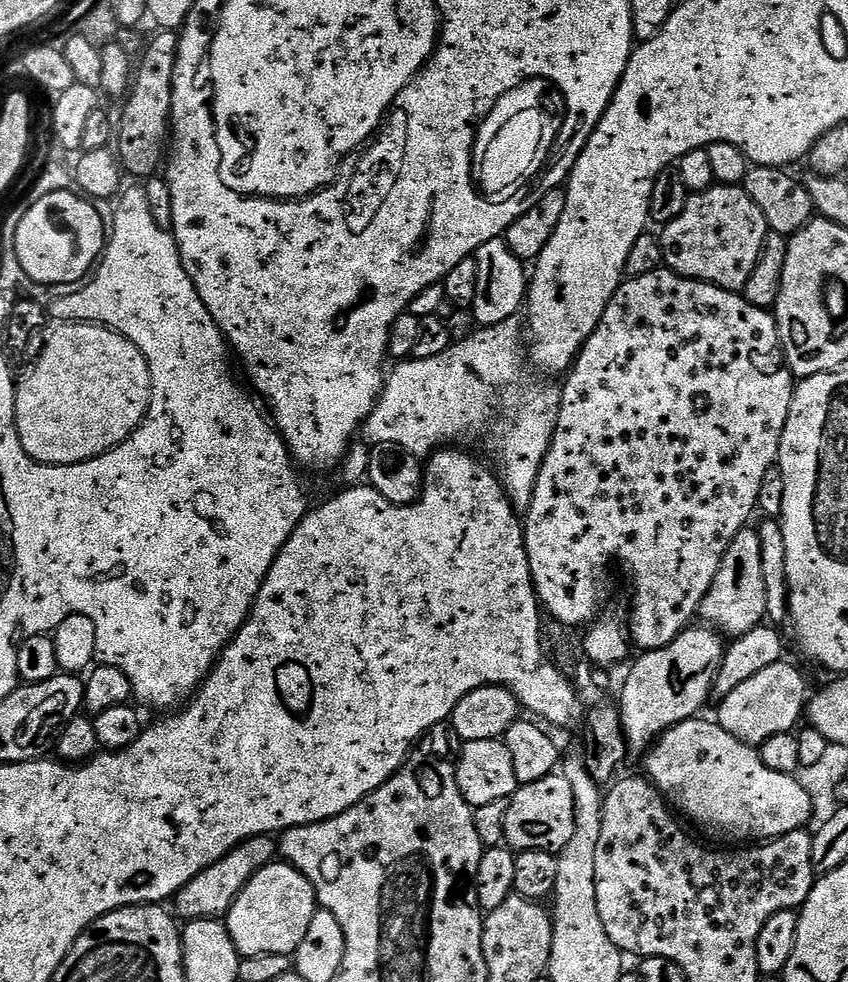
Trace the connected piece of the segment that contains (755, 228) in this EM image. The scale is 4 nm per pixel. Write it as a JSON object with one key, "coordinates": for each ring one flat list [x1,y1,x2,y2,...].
{"coordinates":[[716,184,704,192,691,193,682,214,663,225,659,238,665,265,671,271,685,276,687,280,701,280,703,284,716,284,729,290,743,290,746,278,750,278,750,273,762,254,764,239,767,238,769,231,762,210,754,206,754,198,750,198,750,194,746,194,743,187]]}

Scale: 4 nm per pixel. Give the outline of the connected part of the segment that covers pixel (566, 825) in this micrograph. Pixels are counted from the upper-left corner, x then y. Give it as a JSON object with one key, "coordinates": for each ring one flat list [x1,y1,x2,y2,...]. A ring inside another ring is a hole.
{"coordinates":[[553,774,538,782,521,784,508,800,504,839,509,849,516,852,542,850,560,853,574,835,574,790,563,774]]}

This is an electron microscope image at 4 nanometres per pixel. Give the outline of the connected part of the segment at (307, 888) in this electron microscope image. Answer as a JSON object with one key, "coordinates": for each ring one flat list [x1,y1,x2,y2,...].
{"coordinates":[[273,862,259,868,246,882,229,910,228,933,241,957,258,954,292,956,318,910,314,886,287,862]]}

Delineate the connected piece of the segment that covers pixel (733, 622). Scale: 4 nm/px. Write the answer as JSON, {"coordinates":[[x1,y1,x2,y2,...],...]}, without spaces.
{"coordinates":[[744,527,730,542,722,566,718,566,718,574,714,574,714,582,700,604,698,616,707,627,728,638,746,634,765,623,766,586,762,582,760,533,755,527]]}

